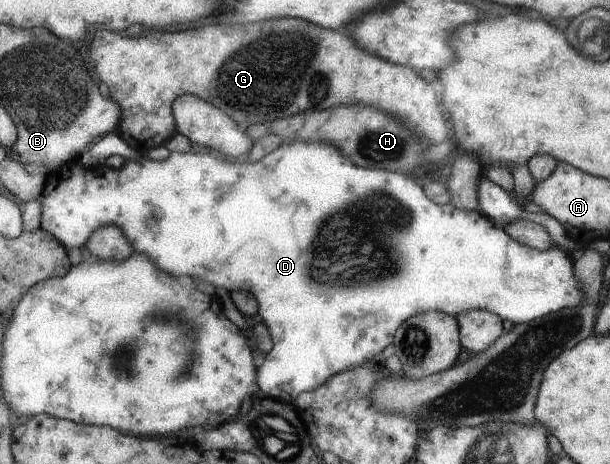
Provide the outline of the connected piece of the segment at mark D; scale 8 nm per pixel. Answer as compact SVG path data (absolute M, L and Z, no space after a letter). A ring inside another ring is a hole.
M290 140L290 143L281 143L274 151L254 163L250 163L250 161L232 163L230 160L218 159L211 153L190 153L189 151L186 153L170 152L166 159L161 161L148 159L144 154L139 154L136 161L124 159L124 163L118 168L108 168L103 164L90 169L88 166L78 166L76 161L65 162L48 175L44 189L36 201L40 203L39 228L57 238L67 250L79 249L85 245L85 241L89 239L93 231L96 231L96 228L101 228L102 225L117 225L128 238L129 244L133 246L133 251L144 253L146 257L150 258L150 261L154 261L154 265L158 265L158 269L164 269L174 275L198 277L202 281L212 283L214 287L218 285L228 291L232 291L232 289L250 291L258 301L258 311L254 319L262 317L264 325L268 327L270 333L274 333L274 337L272 337L274 345L268 353L264 354L264 361L258 367L257 385L264 397L284 404L292 405L296 396L302 392L314 391L336 373L361 366L362 363L370 364L370 359L374 355L378 355L388 343L393 342L393 335L397 328L416 313L437 311L450 315L450 317L456 317L462 312L469 312L470 309L482 309L482 311L494 313L496 317L501 317L502 321L508 319L515 324L537 320L538 317L558 313L562 309L574 309L576 305L582 305L582 301L586 301L582 283L575 276L574 255L567 254L558 246L540 250L522 245L477 210L456 209L450 203L442 205L432 203L410 177L406 177L400 172L362 169L361 166L354 165L337 146L320 143L320 141L306 143ZM392 229L398 231L396 233L398 239L394 243L388 243L384 237Z

